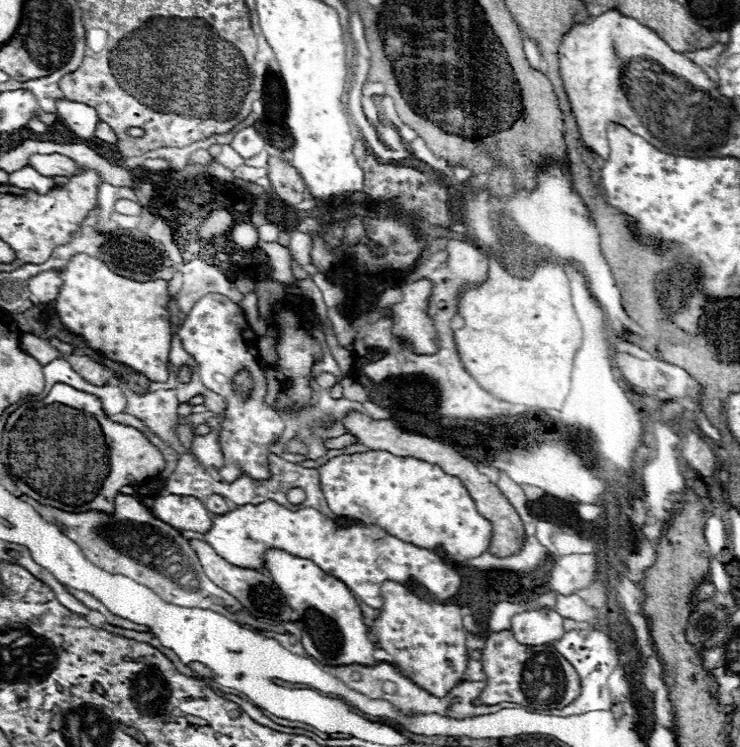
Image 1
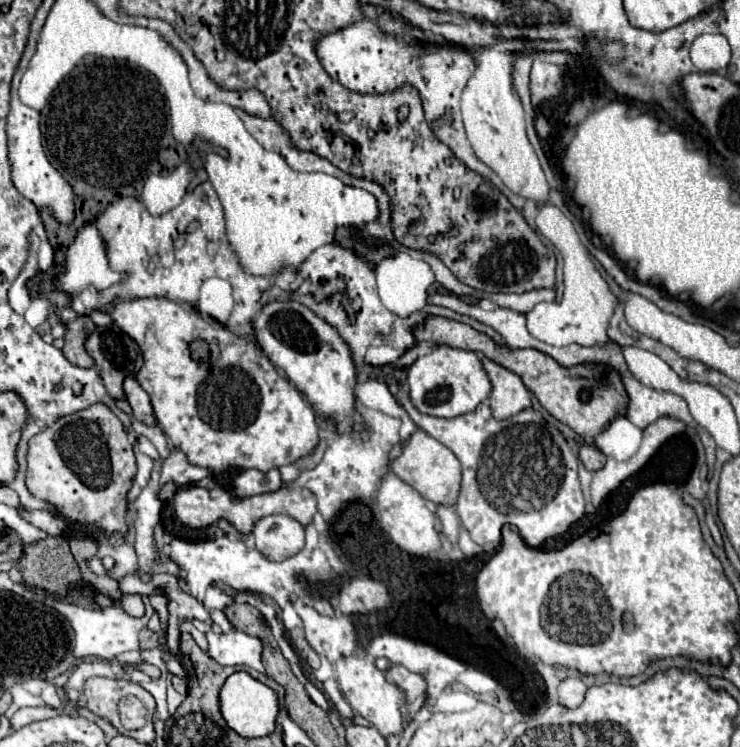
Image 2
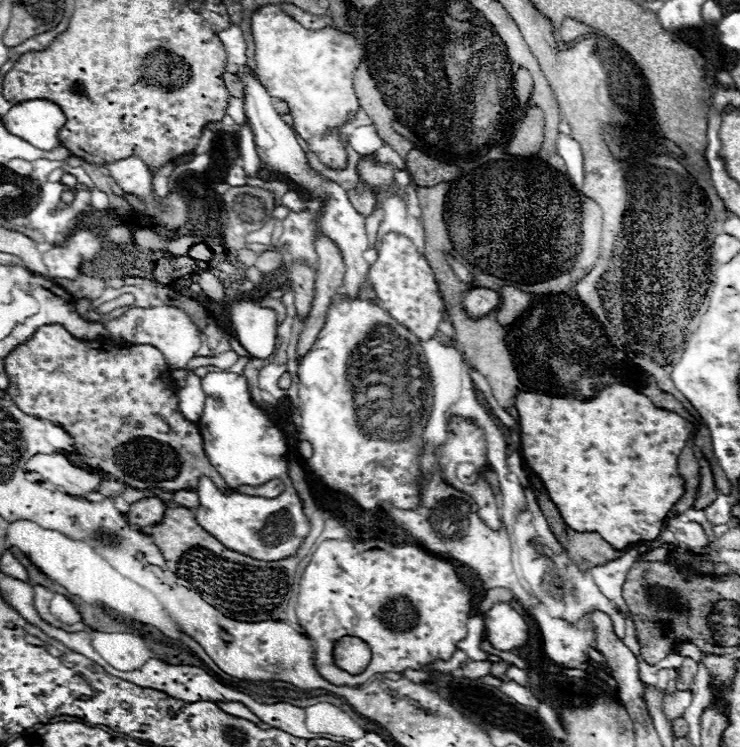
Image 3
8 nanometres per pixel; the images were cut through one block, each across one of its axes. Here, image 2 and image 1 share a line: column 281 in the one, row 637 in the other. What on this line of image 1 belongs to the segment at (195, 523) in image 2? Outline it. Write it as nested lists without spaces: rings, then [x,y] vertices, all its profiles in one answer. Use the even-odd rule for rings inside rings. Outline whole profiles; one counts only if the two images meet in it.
[[[510,630],[492,632],[486,638],[482,666],[486,674],[486,688],[482,690],[480,700],[488,706],[516,702],[534,710],[552,710],[568,706],[580,694],[580,678],[576,670],[564,656],[554,650],[554,646],[520,644]]]

